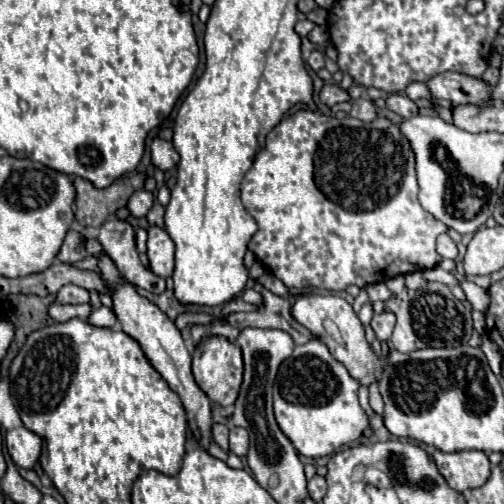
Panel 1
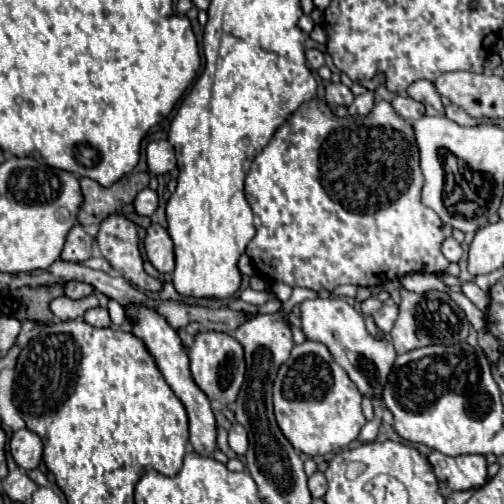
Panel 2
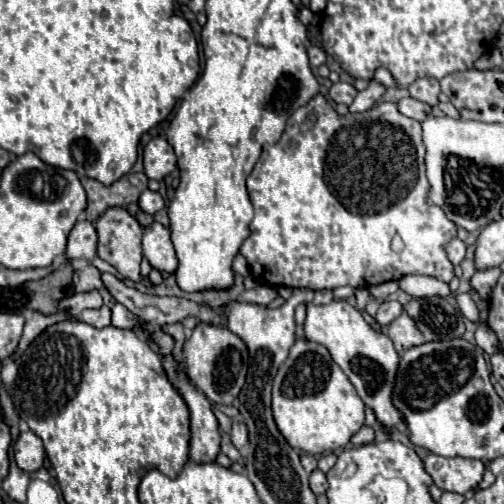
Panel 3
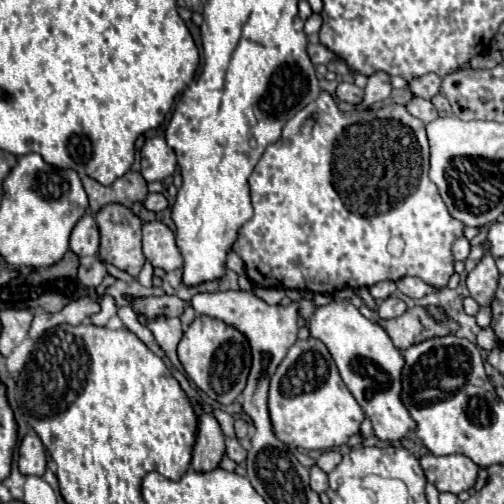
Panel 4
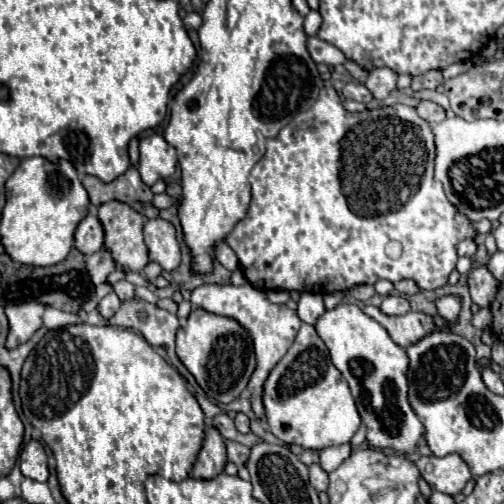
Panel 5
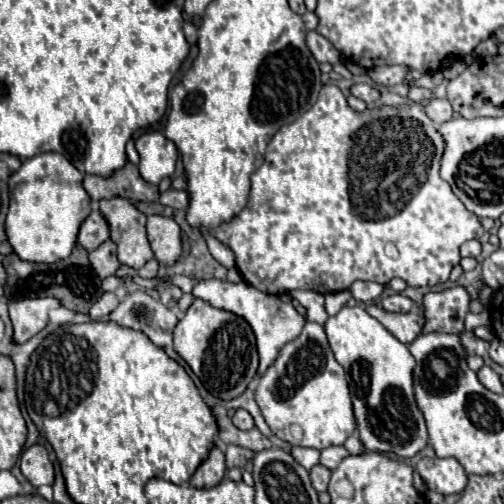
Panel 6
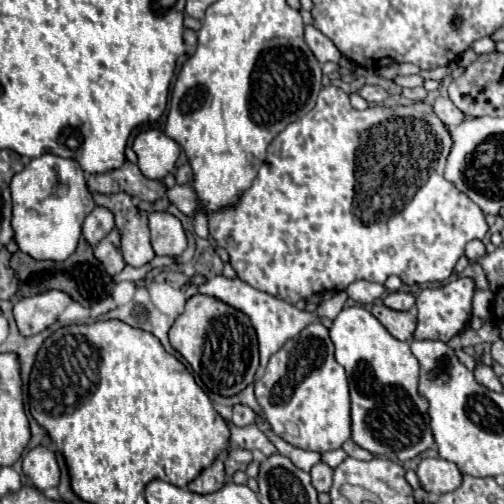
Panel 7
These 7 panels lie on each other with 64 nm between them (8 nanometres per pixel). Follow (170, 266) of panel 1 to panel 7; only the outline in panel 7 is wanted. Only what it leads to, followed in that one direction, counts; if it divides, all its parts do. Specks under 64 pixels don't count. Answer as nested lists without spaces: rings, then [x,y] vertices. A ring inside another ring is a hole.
[[[152,212],[148,218],[154,252],[158,256],[180,256],[188,246],[188,238],[180,220],[168,212]]]

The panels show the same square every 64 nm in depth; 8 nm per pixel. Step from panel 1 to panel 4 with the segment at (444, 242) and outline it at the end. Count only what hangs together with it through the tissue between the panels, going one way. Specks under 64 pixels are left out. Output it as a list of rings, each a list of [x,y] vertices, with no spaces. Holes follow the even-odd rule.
[[[458,238],[452,246],[452,252],[454,252],[454,258],[456,260],[466,260],[468,254],[470,254],[470,242],[468,238]]]

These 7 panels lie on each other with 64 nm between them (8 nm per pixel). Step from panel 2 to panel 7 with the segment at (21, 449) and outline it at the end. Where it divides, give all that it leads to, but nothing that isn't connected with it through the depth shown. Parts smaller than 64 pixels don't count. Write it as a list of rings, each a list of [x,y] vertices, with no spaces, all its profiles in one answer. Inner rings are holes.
[[[36,446],[24,456],[24,472],[38,490],[48,490],[60,482],[60,466],[56,454],[46,446]]]

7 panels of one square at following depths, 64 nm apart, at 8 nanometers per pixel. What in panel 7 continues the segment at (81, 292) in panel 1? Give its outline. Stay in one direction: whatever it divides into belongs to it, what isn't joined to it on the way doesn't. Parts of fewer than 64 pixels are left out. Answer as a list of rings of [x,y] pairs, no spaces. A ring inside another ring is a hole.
[[[114,228],[98,246],[94,246],[94,256],[104,264],[106,272],[110,276],[122,272],[122,268],[126,264],[124,264],[122,252],[120,252],[120,232],[118,232],[118,228]]]

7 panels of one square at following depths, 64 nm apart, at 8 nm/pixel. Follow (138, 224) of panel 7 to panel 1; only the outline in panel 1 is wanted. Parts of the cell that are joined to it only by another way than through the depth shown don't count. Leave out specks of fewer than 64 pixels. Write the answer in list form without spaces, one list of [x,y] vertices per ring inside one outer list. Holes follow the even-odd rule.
[[[108,218],[102,226],[100,226],[100,234],[98,234],[98,242],[104,250],[104,254],[116,264],[116,268],[122,272],[124,280],[130,280],[130,284],[148,290],[148,292],[156,292],[162,294],[166,288],[164,278],[156,276],[154,272],[148,272],[140,258],[138,258],[138,250],[136,250],[136,242],[134,242],[134,228],[118,218]]]

